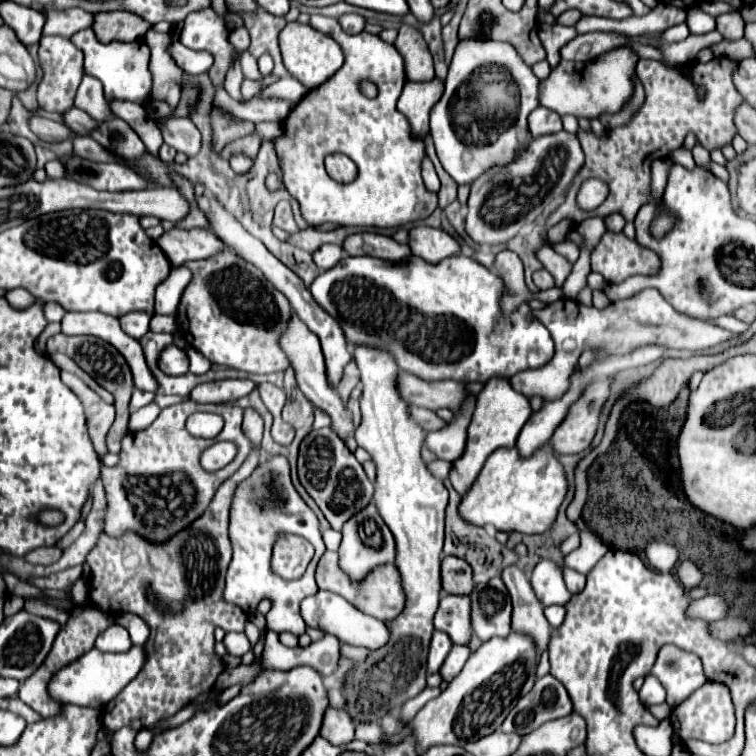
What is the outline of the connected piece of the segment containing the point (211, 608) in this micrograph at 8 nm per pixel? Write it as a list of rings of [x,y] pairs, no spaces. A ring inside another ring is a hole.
[[[249,457],[241,469],[227,479],[215,493],[209,509],[199,517],[189,531],[181,531],[175,535],[175,539],[169,539],[163,545],[153,545],[141,539],[135,533],[125,533],[121,539],[113,539],[109,535],[101,535],[99,545],[87,555],[87,563],[91,567],[91,601],[99,603],[103,611],[109,613],[135,613],[141,619],[147,621],[151,627],[151,637],[145,643],[147,647],[147,663],[141,669],[141,673],[127,683],[127,687],[103,709],[103,725],[115,733],[121,727],[131,727],[133,731],[149,729],[155,735],[163,729],[157,725],[159,721],[173,717],[177,711],[193,703],[199,695],[207,695],[215,683],[217,677],[225,671],[223,659],[215,653],[215,627],[221,627],[223,631],[245,631],[245,623],[249,621],[249,614],[237,605],[227,605],[221,599],[221,591],[225,587],[225,569],[231,561],[231,539],[229,539],[229,513],[231,503],[235,495],[235,487],[255,471],[259,465],[259,457]]]

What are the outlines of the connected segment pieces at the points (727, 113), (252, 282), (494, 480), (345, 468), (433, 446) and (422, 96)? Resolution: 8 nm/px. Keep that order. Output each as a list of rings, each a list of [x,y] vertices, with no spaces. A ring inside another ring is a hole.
[[[715,57],[709,63],[693,63],[687,67],[687,71],[679,67],[667,67],[661,61],[653,59],[639,59],[637,61],[637,77],[641,79],[645,87],[645,101],[635,111],[629,123],[607,129],[601,137],[595,135],[591,129],[583,131],[579,129],[577,137],[581,141],[583,153],[585,153],[585,165],[575,175],[573,185],[567,191],[565,201],[547,217],[545,229],[549,231],[559,221],[569,219],[573,225],[581,223],[583,219],[601,215],[607,217],[611,213],[621,213],[625,221],[631,225],[639,207],[643,203],[649,203],[647,195],[647,165],[653,159],[669,157],[671,151],[679,149],[681,143],[689,133],[697,137],[697,143],[703,145],[707,151],[723,149],[733,141],[737,135],[735,127],[735,111],[739,105],[745,103],[745,99],[739,95],[739,91],[733,85],[733,71],[737,61],[729,57]],[[701,91],[705,91],[701,99]],[[589,177],[599,177],[607,181],[609,185],[609,197],[593,211],[581,211],[575,205],[575,195],[581,187],[581,181]]]
[[[221,253],[185,265],[193,271],[193,279],[181,297],[177,325],[187,343],[203,353],[211,361],[211,365],[225,365],[231,369],[259,375],[285,371],[289,367],[289,359],[287,353],[279,347],[279,339],[283,331],[287,331],[287,323],[291,321],[291,307],[287,297],[279,289],[275,289],[273,283],[253,263],[241,259],[235,253]]]
[[[517,447],[497,449],[487,459],[469,493],[463,497],[459,511],[465,521],[479,527],[495,525],[499,531],[507,533],[519,531],[525,535],[539,535],[553,527],[567,491],[569,483],[565,469],[551,447],[539,447],[529,457],[523,457]]]
[[[317,429],[311,431],[299,447],[299,481],[305,487],[305,491],[315,499],[319,509],[323,511],[325,519],[335,531],[341,531],[343,523],[351,519],[355,513],[363,511],[373,501],[373,483],[367,479],[361,463],[355,459],[355,455],[345,447],[343,441],[335,435],[333,429]]]
[[[471,395],[467,399],[467,403],[463,405],[463,411],[459,415],[455,415],[455,419],[449,427],[427,433],[425,447],[431,449],[439,459],[445,459],[451,463],[455,459],[459,459],[459,455],[463,455],[463,447],[467,443],[467,427],[471,421],[473,407],[475,407],[475,395]]]
[[[439,79],[433,81],[407,81],[403,87],[403,93],[397,101],[397,109],[407,115],[415,137],[423,139],[429,131],[429,111],[439,101],[443,93],[443,83]]]

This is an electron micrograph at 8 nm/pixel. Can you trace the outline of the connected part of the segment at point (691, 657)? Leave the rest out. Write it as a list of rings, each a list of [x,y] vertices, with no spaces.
[[[675,645],[661,647],[651,675],[655,675],[665,687],[667,703],[671,707],[683,703],[683,699],[705,683],[701,659],[695,653],[687,653]]]

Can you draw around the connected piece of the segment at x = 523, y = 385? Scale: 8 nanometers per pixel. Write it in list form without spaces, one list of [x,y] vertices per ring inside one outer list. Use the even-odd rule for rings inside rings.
[[[643,289],[635,297],[611,303],[607,309],[585,307],[579,301],[559,299],[555,303],[549,303],[545,309],[533,311],[533,315],[549,329],[555,341],[555,355],[545,367],[539,367],[535,371],[519,371],[519,375],[515,375],[513,381],[515,391],[523,393],[525,397],[539,395],[545,401],[559,399],[567,391],[569,377],[577,365],[577,359],[587,347],[607,347],[609,353],[629,353],[645,343],[663,343],[671,345],[673,349],[689,349],[693,353],[703,353],[717,345],[725,345],[733,339],[739,339],[737,333],[731,333],[723,327],[705,321],[701,321],[703,331],[699,331],[697,319],[677,313],[655,289]],[[699,345],[703,345],[703,351],[699,351]]]

